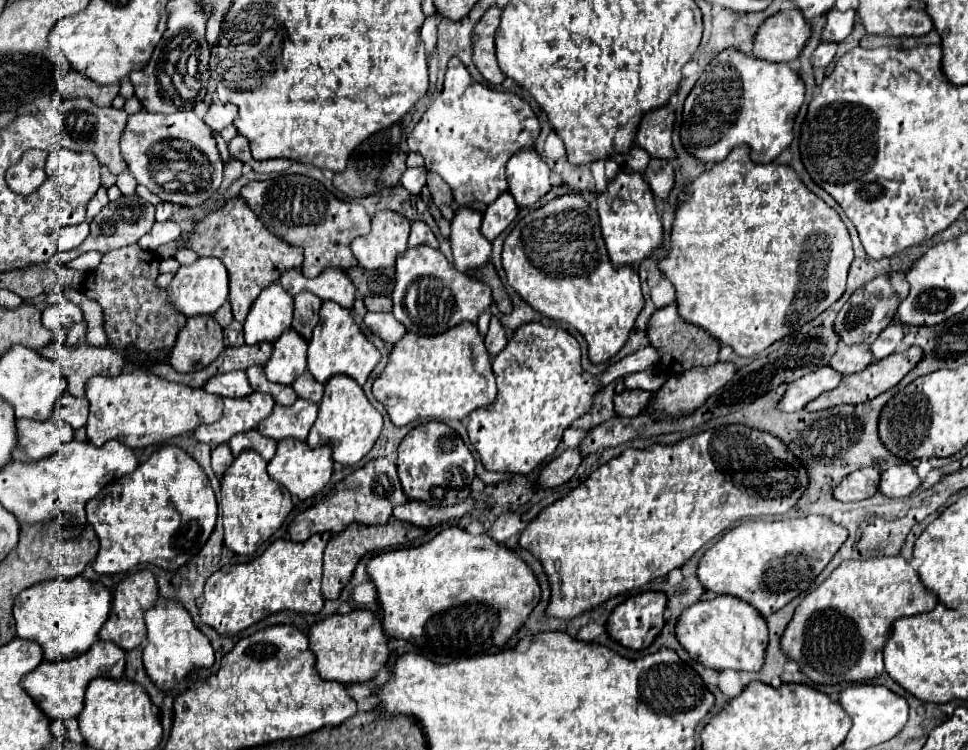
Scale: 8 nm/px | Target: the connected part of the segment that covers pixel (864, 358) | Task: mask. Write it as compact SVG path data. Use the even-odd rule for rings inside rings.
M840 343L840 349L836 351L836 357L832 357L832 367L844 375L858 373L866 369L874 361L870 345L844 345Z

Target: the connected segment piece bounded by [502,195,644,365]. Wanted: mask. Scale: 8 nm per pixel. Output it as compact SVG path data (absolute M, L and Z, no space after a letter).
M562 195L530 211L504 241L502 265L508 285L534 311L572 325L588 343L594 365L614 357L644 307L640 279L632 267L612 267L600 233L598 211L578 195Z

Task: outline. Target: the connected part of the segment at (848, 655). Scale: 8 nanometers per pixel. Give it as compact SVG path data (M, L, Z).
M882 557L866 561L844 561L818 589L808 593L798 605L794 619L782 635L784 653L796 661L804 675L816 683L862 683L884 673L884 645L892 635L894 621L920 615L938 605L936 593L926 589L920 575L902 557Z

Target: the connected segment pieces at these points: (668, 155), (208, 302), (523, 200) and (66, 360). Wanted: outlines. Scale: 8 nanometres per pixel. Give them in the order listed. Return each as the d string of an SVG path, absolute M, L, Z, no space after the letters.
M670 105L648 111L636 133L636 145L642 147L650 157L674 161L676 151L672 147L672 129L674 111Z
M202 257L188 267L180 267L166 291L168 291L168 301L172 309L182 313L188 319L198 317L198 315L214 315L228 301L226 267L214 257Z
M534 149L516 153L506 165L506 177L508 191L518 207L532 207L550 191L550 167Z
M50 343L40 351L44 357L54 357L60 365L62 375L68 381L68 391L74 397L84 397L84 385L94 375L118 377L124 367L122 353L112 347L90 347L80 345L68 349L62 343Z

